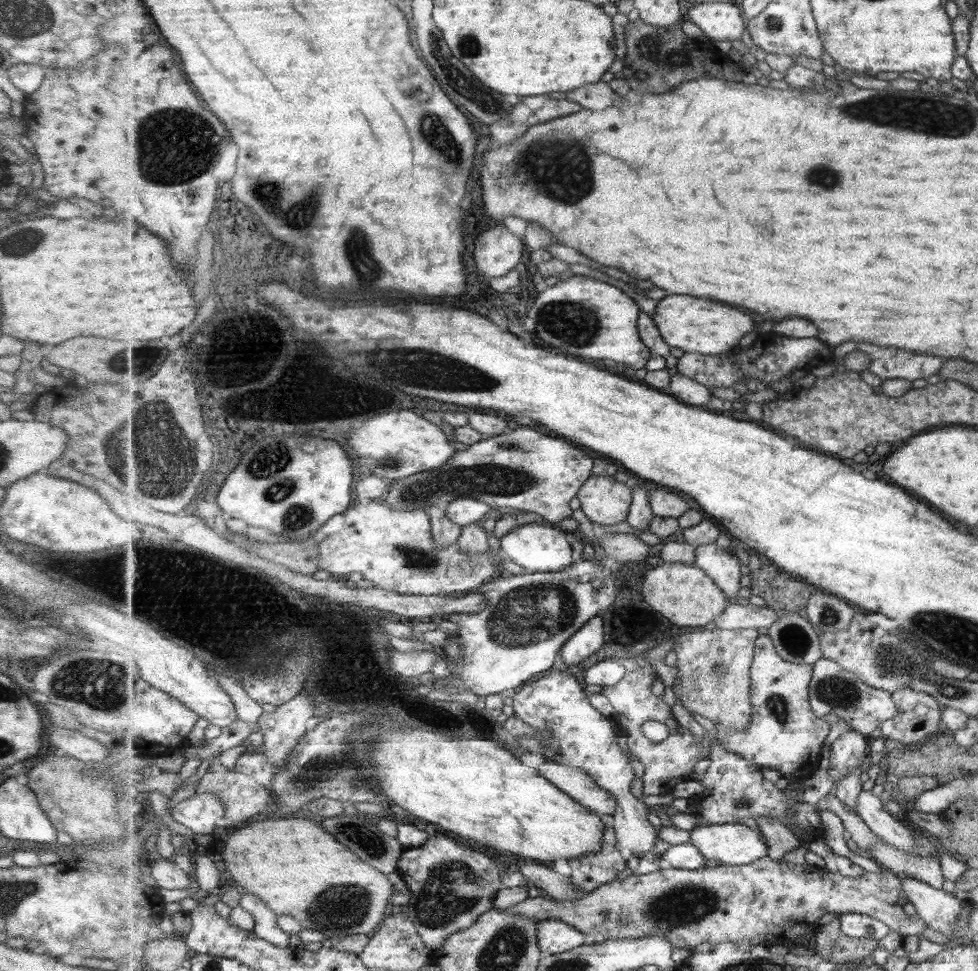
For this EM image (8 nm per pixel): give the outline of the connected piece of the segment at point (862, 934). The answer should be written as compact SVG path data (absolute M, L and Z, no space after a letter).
M843 914L840 921L840 931L851 938L881 940L893 932L885 922L865 914Z

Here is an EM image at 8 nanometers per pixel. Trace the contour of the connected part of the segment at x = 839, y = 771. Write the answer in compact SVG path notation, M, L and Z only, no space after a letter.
M850 729L831 744L830 768L826 772L835 786L857 766L867 764L870 758L869 743L866 735Z

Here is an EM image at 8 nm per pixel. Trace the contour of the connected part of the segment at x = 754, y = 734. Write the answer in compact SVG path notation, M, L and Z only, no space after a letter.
M759 635L756 641L756 655L751 667L751 700L754 704L754 714L749 726L742 730L729 729L727 726L715 722L715 730L718 741L732 753L740 754L752 763L759 764L771 770L777 770L783 777L789 780L789 787L793 787L796 795L802 800L804 795L803 780L811 774L805 774L807 768L819 768L821 748L825 738L829 736L831 724L821 718L817 718L814 710L811 710L810 686L813 680L814 664L797 664L784 659L776 649L774 640L768 635Z

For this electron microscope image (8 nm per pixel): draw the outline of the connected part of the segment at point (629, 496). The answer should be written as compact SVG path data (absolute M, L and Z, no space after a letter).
M591 476L591 479L581 487L577 497L581 502L581 509L584 511L584 514L592 522L605 526L621 524L624 528L624 522L627 522L630 516L634 492L632 487L623 484L623 482L617 482L613 476Z

